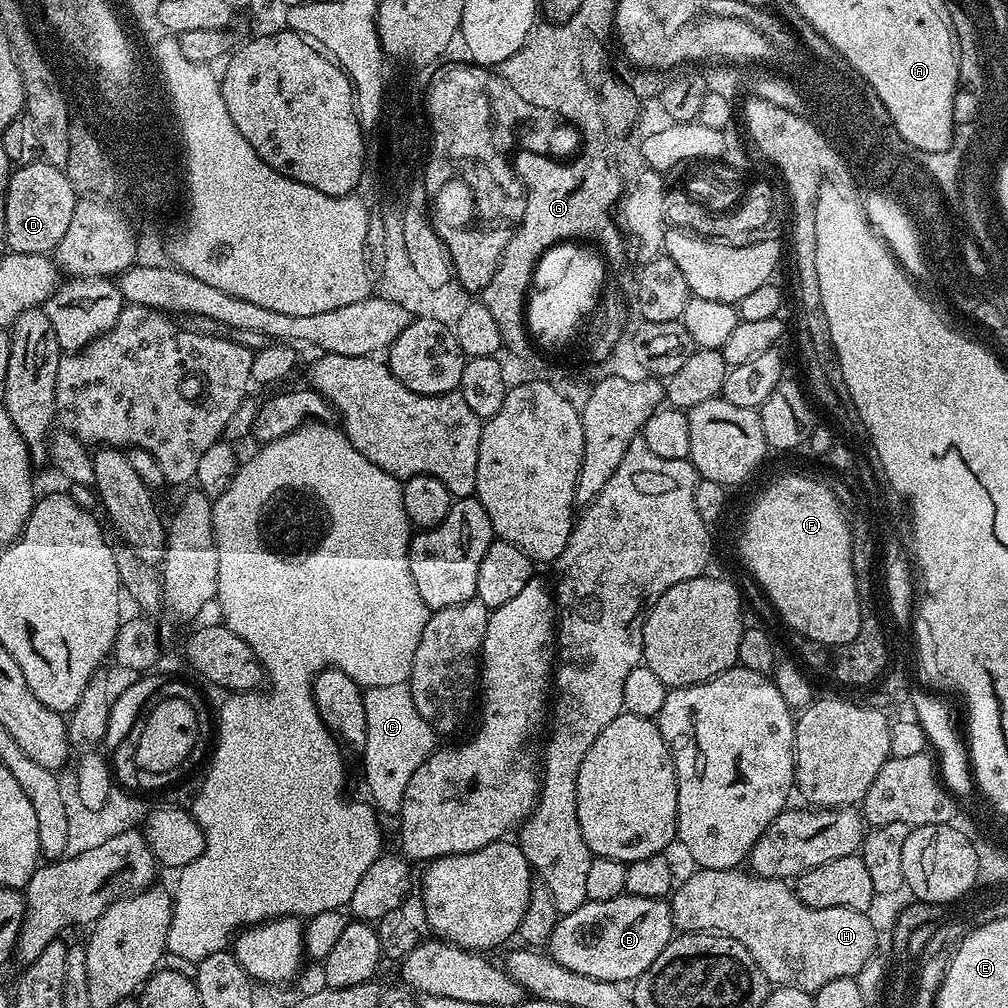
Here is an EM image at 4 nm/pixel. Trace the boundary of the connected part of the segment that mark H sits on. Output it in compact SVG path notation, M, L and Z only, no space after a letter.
M700 868L681 884L679 881L670 896L673 925L681 933L714 932L717 936L734 938L734 942L746 946L746 954L766 974L769 985L800 988L813 994L826 982L854 978L877 951L878 939L865 913L849 908L811 908L796 897L789 885L788 888L784 885L787 883L783 879L745 872L735 868Z

